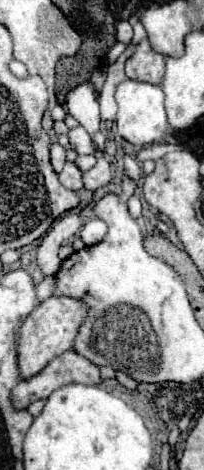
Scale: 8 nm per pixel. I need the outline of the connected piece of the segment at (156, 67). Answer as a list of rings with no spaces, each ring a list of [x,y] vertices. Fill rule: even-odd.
[[[143,38],[137,44],[137,50],[125,64],[125,74],[131,80],[149,82],[149,84],[161,84],[165,74],[165,56],[155,54],[151,50],[151,44],[147,38]]]

